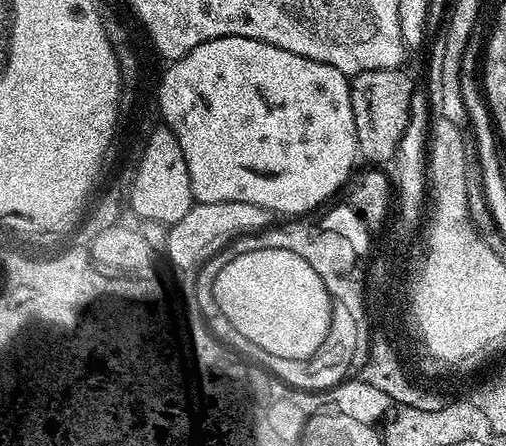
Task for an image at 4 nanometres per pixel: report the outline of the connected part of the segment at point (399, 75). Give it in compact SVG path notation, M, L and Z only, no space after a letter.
M375 68L371 72L352 75L349 83L351 112L355 116L355 136L360 157L369 164L392 163L403 140L411 112L411 96L415 82L405 75L404 69Z

